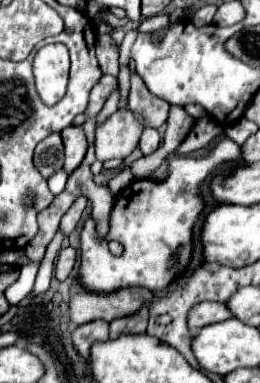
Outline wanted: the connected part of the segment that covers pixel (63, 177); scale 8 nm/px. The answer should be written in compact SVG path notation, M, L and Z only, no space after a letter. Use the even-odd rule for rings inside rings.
M59 169L57 173L53 173L49 179L47 179L47 183L49 183L49 191L53 193L53 195L59 195L63 189L65 189L65 183L67 183L67 171L65 169Z

